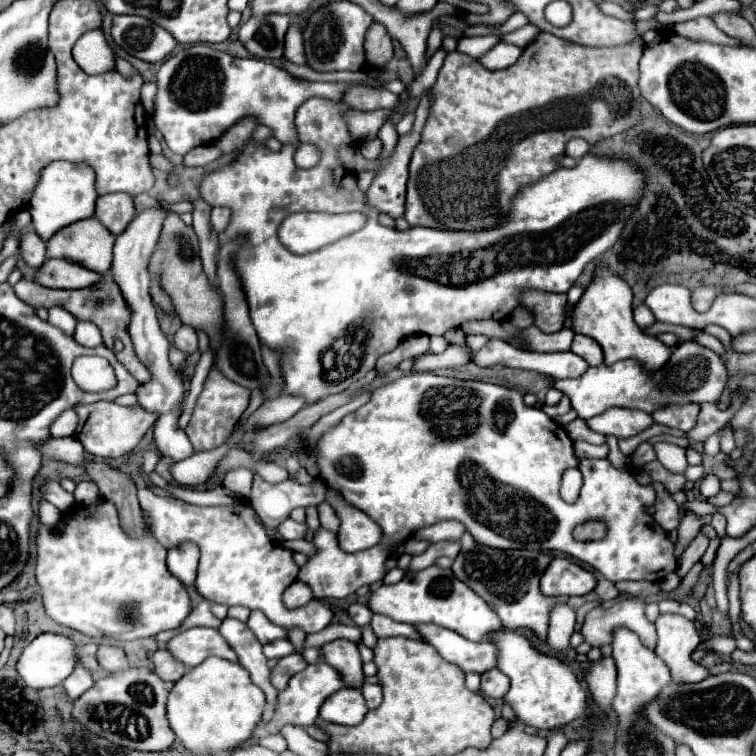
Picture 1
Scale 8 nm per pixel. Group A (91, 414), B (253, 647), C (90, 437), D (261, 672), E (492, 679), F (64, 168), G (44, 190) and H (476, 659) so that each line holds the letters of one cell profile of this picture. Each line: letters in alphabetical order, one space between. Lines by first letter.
A C
B D
E
F G
H

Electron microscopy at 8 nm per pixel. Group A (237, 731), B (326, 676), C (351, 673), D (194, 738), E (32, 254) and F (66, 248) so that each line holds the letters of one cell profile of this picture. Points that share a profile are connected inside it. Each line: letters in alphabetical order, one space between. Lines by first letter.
A D
B
C
E
F

